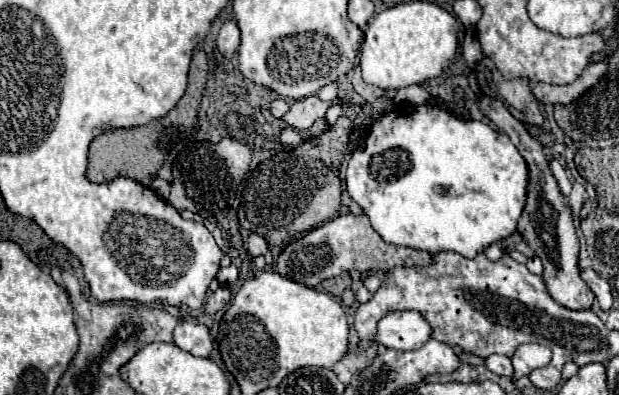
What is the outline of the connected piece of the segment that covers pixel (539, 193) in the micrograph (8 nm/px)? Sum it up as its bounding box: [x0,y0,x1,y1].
[479,99,595,309]

